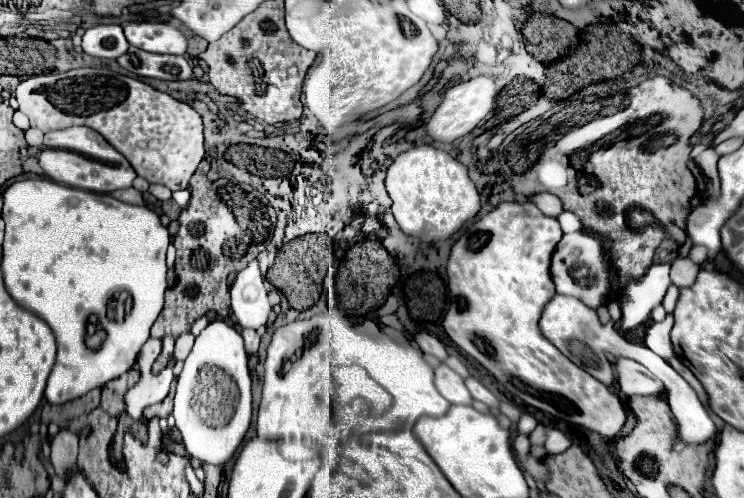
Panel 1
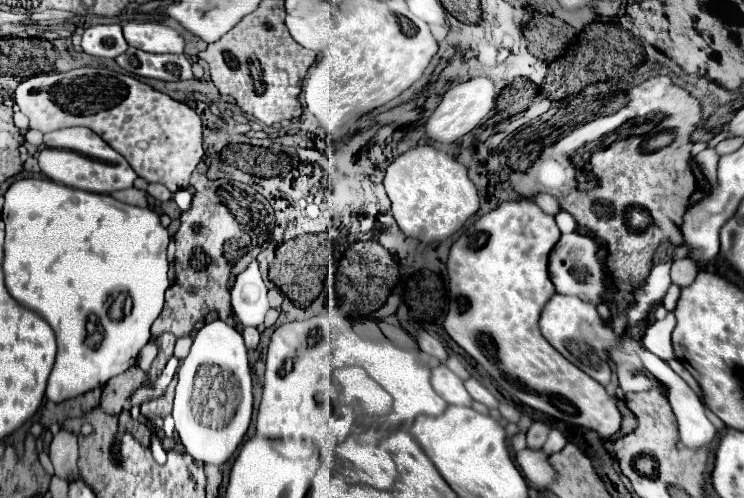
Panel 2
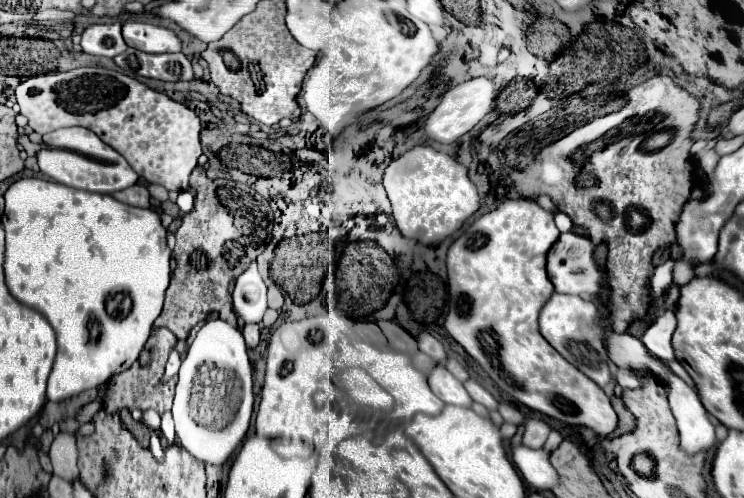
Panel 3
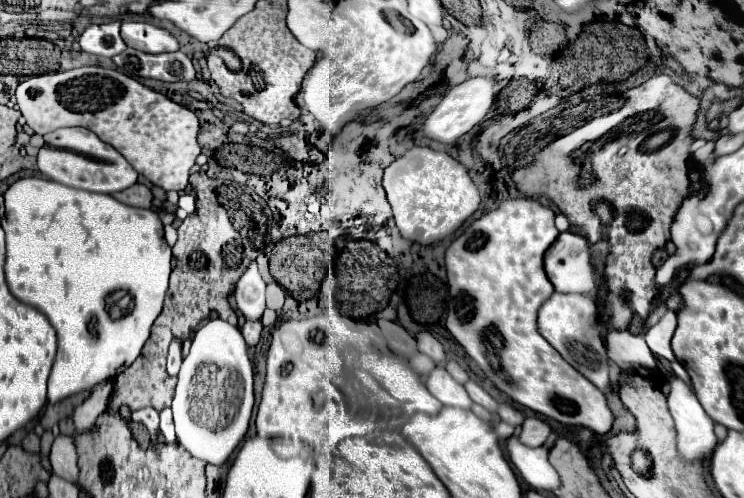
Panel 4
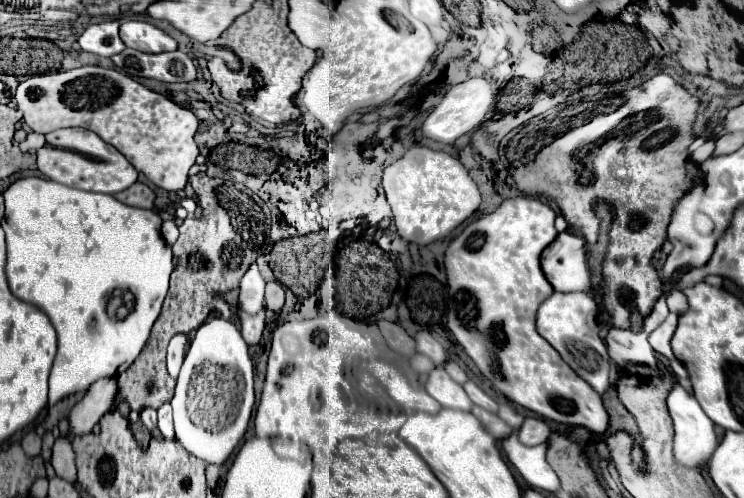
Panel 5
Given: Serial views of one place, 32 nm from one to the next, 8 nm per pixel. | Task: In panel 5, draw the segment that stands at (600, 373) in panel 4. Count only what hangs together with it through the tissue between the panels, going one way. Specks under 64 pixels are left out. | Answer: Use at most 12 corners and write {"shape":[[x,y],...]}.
{"shape":[[554,292],[538,332],[596,392],[608,384],[606,344],[584,292]]}

